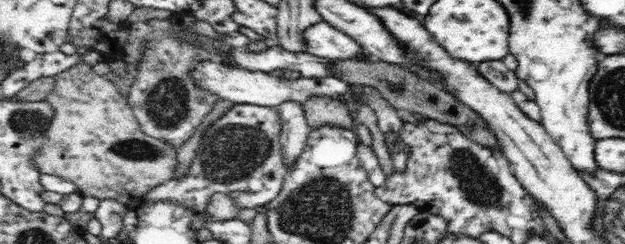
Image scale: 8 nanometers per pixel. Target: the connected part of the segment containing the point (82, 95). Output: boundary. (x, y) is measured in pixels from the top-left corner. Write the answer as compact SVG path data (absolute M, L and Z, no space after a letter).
M78 62L76 66L52 77L54 77L54 88L44 98L54 110L54 118L46 128L48 144L44 144L40 152L34 154L32 160L40 174L56 175L72 181L83 197L118 200L127 208L134 208L148 190L172 179L178 168L176 145L164 139L154 138L140 129L140 123L128 99L118 91L116 84L94 74L92 66L83 62Z

